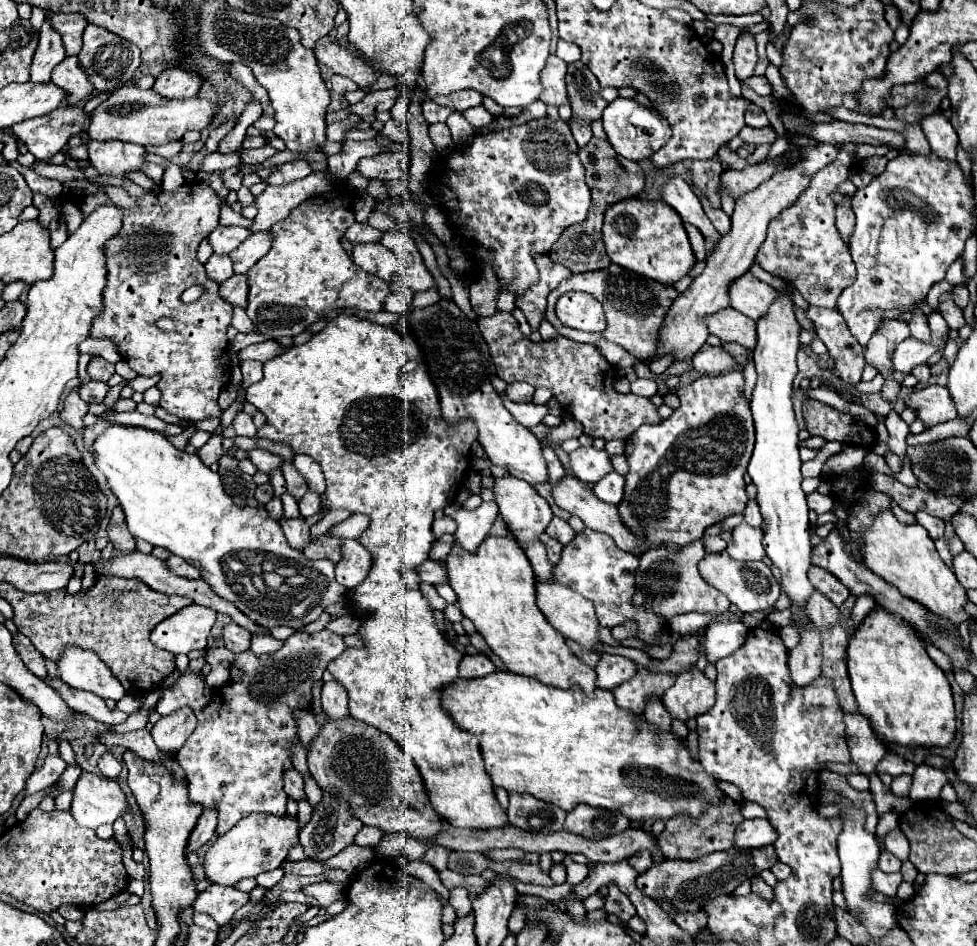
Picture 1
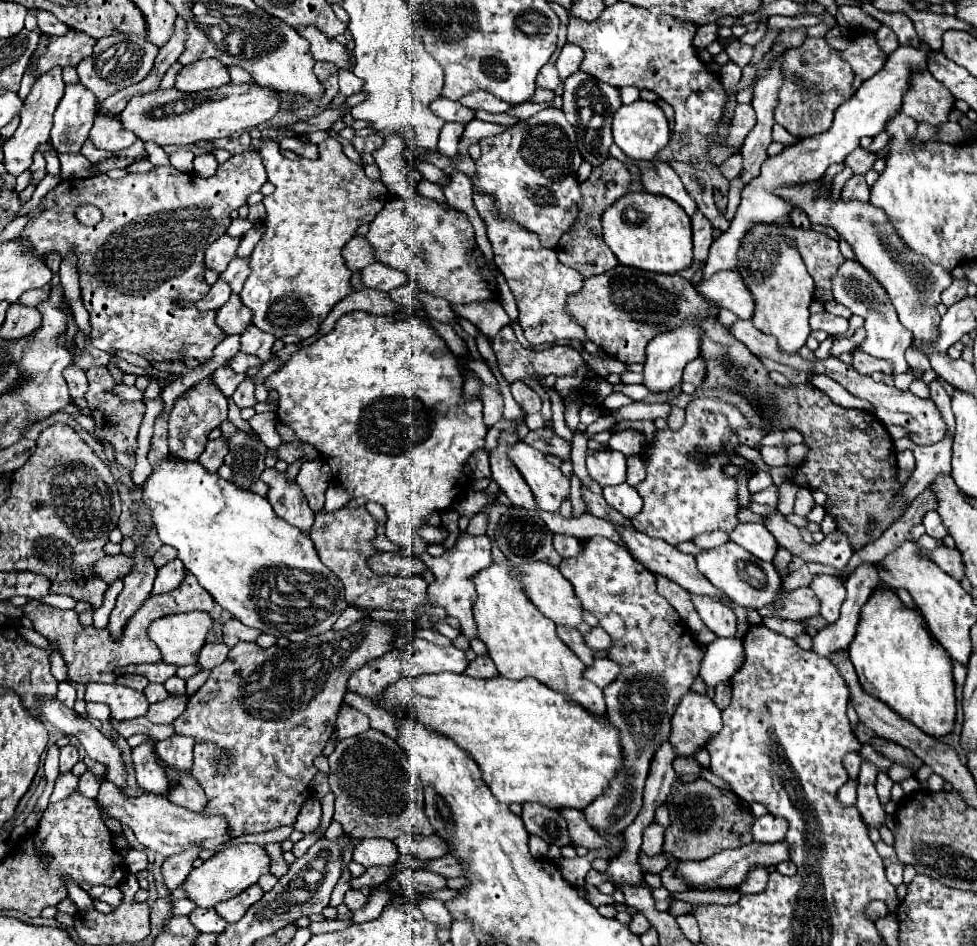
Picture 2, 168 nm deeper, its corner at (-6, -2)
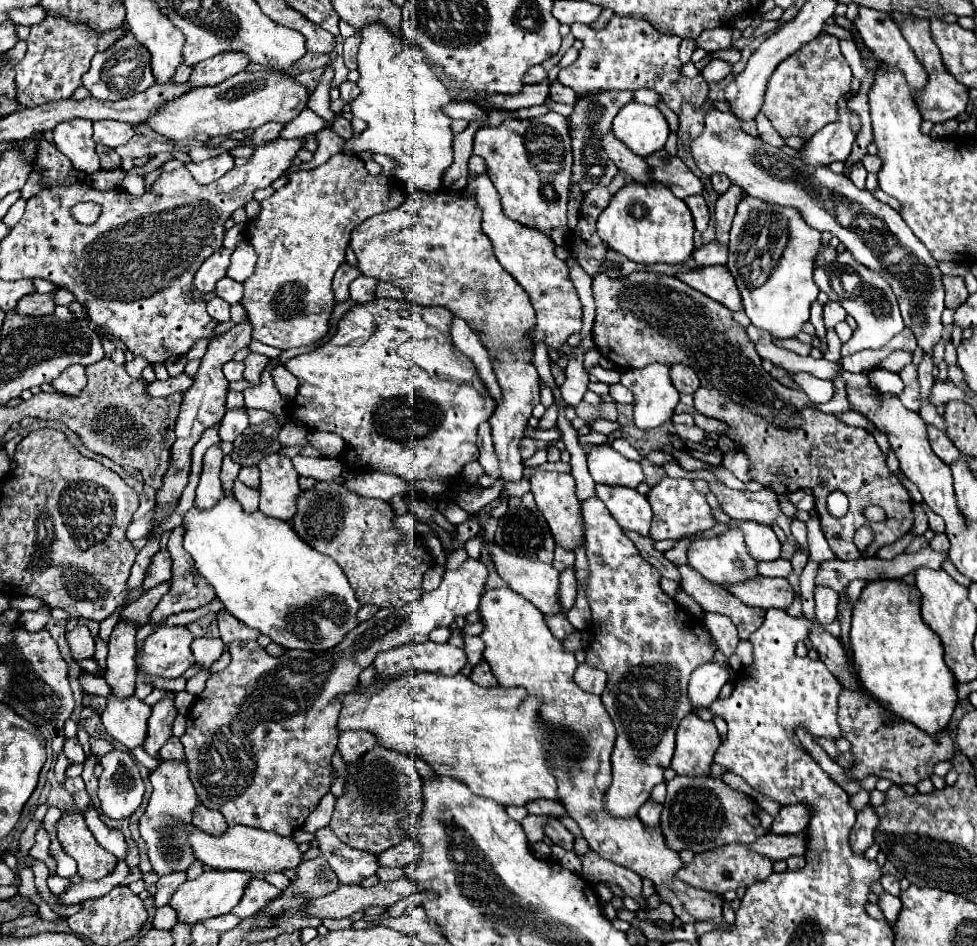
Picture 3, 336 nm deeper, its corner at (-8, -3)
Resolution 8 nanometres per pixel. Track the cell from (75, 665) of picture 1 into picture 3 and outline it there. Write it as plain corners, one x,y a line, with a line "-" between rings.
135,695
127,701
115,701
109,697
109,705
101,715
105,731
123,743
129,751
135,747
143,747
147,739
147,719
151,715
151,707
145,705

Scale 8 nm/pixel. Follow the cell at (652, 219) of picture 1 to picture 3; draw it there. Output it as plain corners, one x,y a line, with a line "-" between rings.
637,181
621,187
609,201
607,209
599,215
597,219
597,233
603,239
603,243
611,249
615,249
617,253
625,255
631,261
637,263
683,263
691,251
693,251
693,221
691,221
691,211
687,209
687,205
677,199
665,185
659,183
649,183
649,185
641,185

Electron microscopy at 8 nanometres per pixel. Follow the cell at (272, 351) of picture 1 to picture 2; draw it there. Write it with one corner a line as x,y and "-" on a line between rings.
239,352
237,356
233,356
229,368
233,368
235,372
247,372
249,368
253,368
253,366
257,366
257,364
261,364
261,360
259,360
257,356
253,356
253,354
245,354
245,352

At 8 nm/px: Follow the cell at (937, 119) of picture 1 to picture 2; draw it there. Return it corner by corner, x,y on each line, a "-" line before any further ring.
921,72
921,76
913,80
909,96
905,96
903,114
915,118
917,122
941,126
949,120
953,102
955,98
945,86
941,86
929,72

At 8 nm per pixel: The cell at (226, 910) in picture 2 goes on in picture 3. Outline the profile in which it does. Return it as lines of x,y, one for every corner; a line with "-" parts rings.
251,877
251,881
245,887
245,895
233,907
231,913
239,915
241,919
251,917
259,913
263,907
267,907
271,901
275,901
277,897
281,897
281,891
275,885
267,883
263,877

